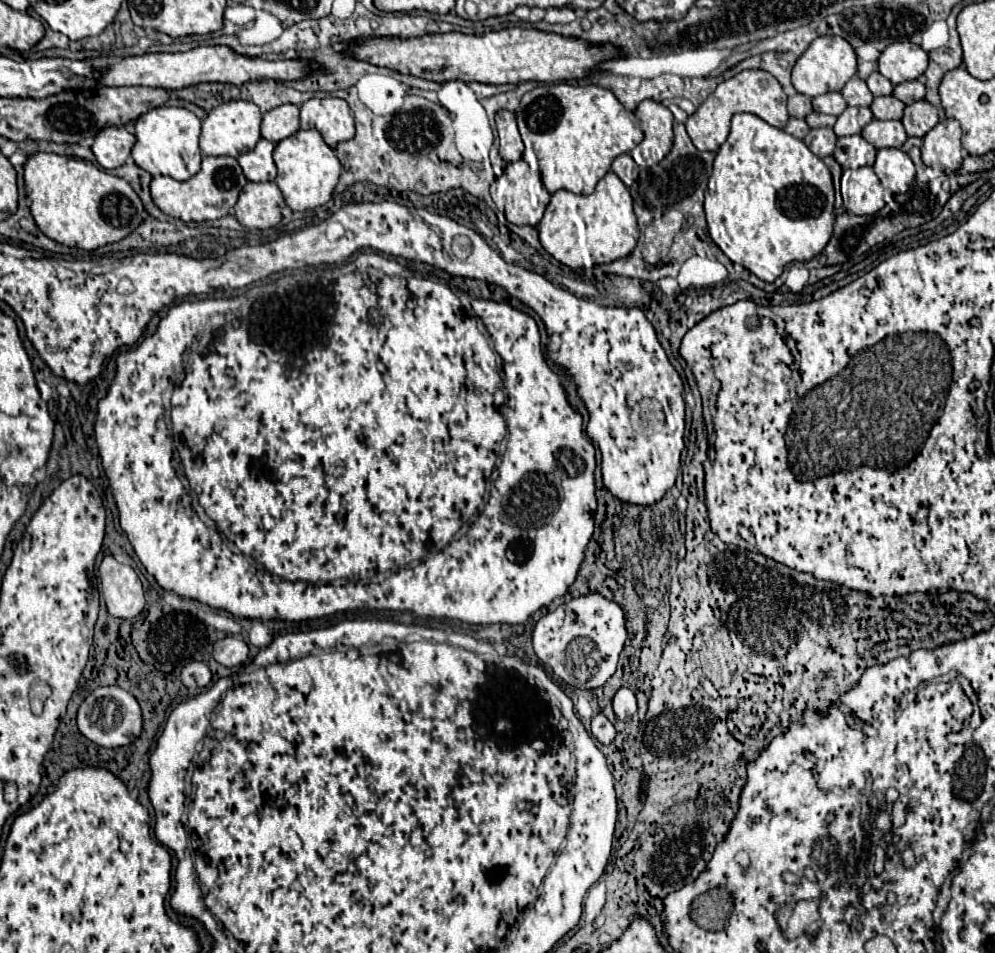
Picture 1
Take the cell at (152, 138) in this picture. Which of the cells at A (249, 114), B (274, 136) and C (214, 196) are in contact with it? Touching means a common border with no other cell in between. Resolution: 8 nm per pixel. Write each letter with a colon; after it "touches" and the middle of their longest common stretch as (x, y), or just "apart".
A: touches (199, 137)
B: apart
C: touches (181, 180)

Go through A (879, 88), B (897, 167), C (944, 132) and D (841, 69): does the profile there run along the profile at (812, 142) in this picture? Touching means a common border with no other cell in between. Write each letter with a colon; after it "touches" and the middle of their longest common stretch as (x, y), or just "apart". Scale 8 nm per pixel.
A: apart
B: apart
C: apart
D: apart

